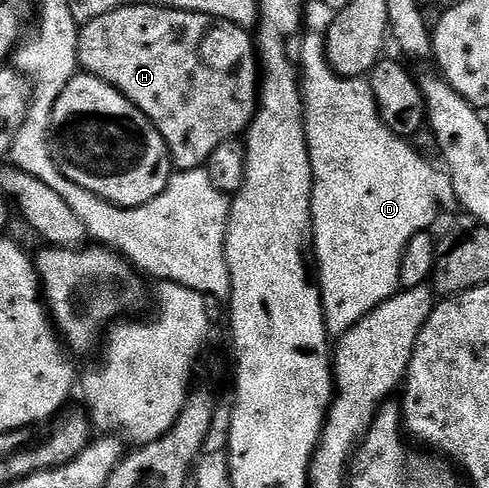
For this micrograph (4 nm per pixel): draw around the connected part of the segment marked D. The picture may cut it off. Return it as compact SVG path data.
M306 32L300 38L301 41L301 61L299 57L299 76L301 79L301 101L305 104L305 138L309 148L309 158L313 168L313 243L312 252L315 254L315 276L317 283L321 287L321 302L323 303L323 315L325 316L325 326L329 332L330 338L339 339L355 323L362 321L367 314L375 311L387 299L391 299L401 289L401 280L399 279L399 267L403 259L403 251L407 243L415 235L432 230L433 224L444 215L448 209L456 210L458 208L455 187L451 183L448 172L444 168L436 169L432 160L426 160L416 150L412 148L406 138L395 135L383 123L383 119L377 110L377 104L373 98L373 92L369 86L368 80L359 77L340 77L325 57L325 38L320 32Z

